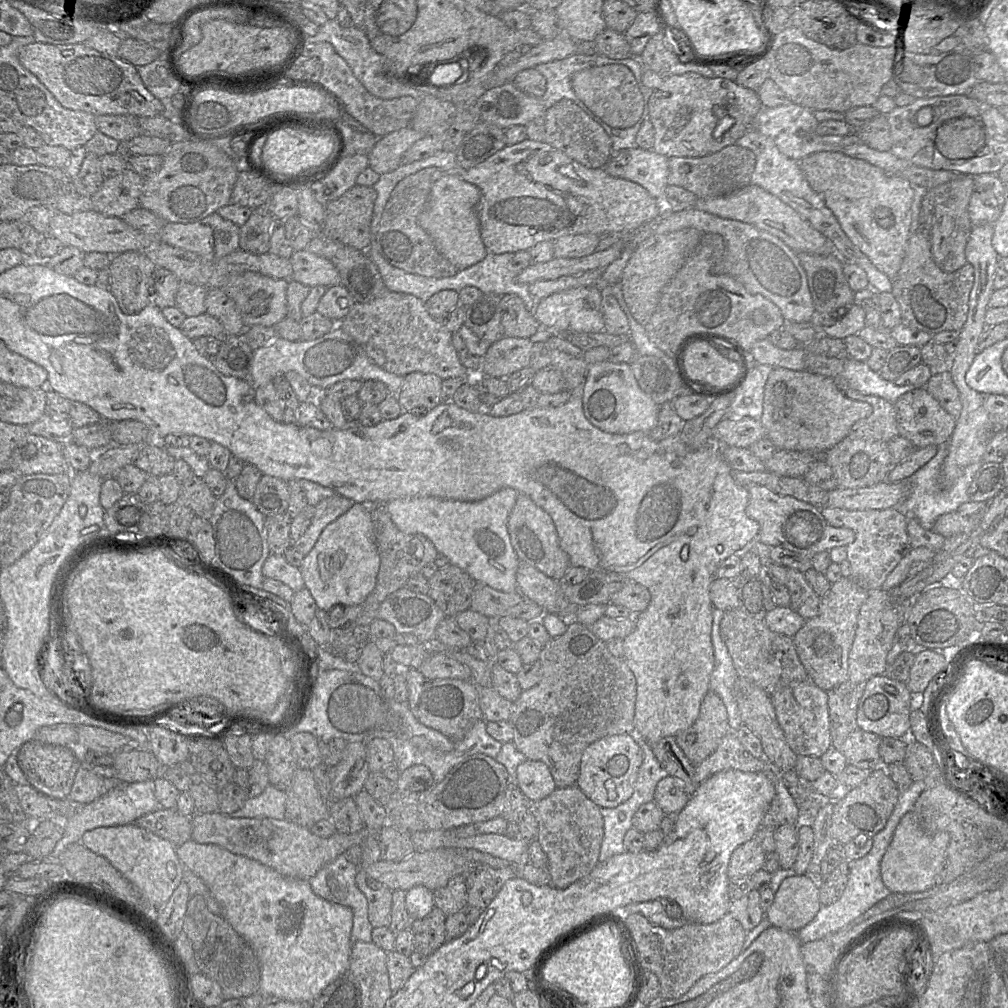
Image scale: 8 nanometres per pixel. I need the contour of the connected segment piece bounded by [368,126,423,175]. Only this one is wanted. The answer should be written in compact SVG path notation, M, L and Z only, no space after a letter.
M410 126L379 137L368 154L368 167L380 175L395 170L403 154L422 137Z

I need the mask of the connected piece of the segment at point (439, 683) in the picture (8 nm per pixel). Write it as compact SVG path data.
M416 668L402 670L407 681L409 708L425 726L438 730L453 741L459 741L476 721L482 719L479 687L472 680L429 679Z

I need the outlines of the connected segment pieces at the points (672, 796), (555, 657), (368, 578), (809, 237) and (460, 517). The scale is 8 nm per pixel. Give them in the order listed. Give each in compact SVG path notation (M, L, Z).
M668 775L656 785L654 802L667 816L675 816L687 804L690 797L685 793L677 777Z
M570 620L565 632L551 638L539 656L541 677L536 685L523 690L513 703L508 719L518 751L527 759L544 762L558 788L576 785L584 749L594 741L610 735L634 733L636 701L635 676L623 658L613 656L606 642L598 638L590 626Z
M354 503L346 513L324 528L299 569L317 607L327 612L338 604L353 606L362 603L376 585L379 567L370 506Z
M748 184L725 196L707 199L697 198L693 207L720 218L736 220L765 231L781 240L795 253L817 255L833 253L833 245L828 238L815 230L796 211L780 201L776 196L757 185Z
M502 488L480 501L466 502L437 497L408 497L391 500L385 503L392 521L397 528L406 534L421 534L428 538L438 553L446 556L450 564L466 571L476 582L506 593L518 591L516 572L519 558L511 544L508 532L508 518L515 506L518 492L513 488Z

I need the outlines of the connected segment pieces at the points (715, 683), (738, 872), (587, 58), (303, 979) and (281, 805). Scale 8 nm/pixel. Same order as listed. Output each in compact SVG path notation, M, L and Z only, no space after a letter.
M712 607L711 642L714 650L714 664L710 676L710 690L723 701L728 714L728 725L732 731L736 731L743 725L733 696L733 687L738 676L720 635L723 614L724 611Z
M755 838L739 845L731 854L727 870L728 878L751 877L762 869L765 856L766 852Z
M573 54L538 64L535 68L546 80L545 92L540 98L545 109L561 99L571 100L603 127L611 139L612 154L637 147L636 135L642 123L648 119L648 100L653 92L652 88L642 82L644 67L638 57L631 55L624 59L611 59L600 54Z
M191 839L177 848L177 855L186 869L201 878L220 905L222 916L254 950L261 970L260 993L310 1004L329 984L349 970L353 926L351 908L317 896L308 880L283 876L256 860L233 854L218 845L200 844Z
M268 785L257 797L249 798L241 809L229 816L232 818L285 819L286 792Z

